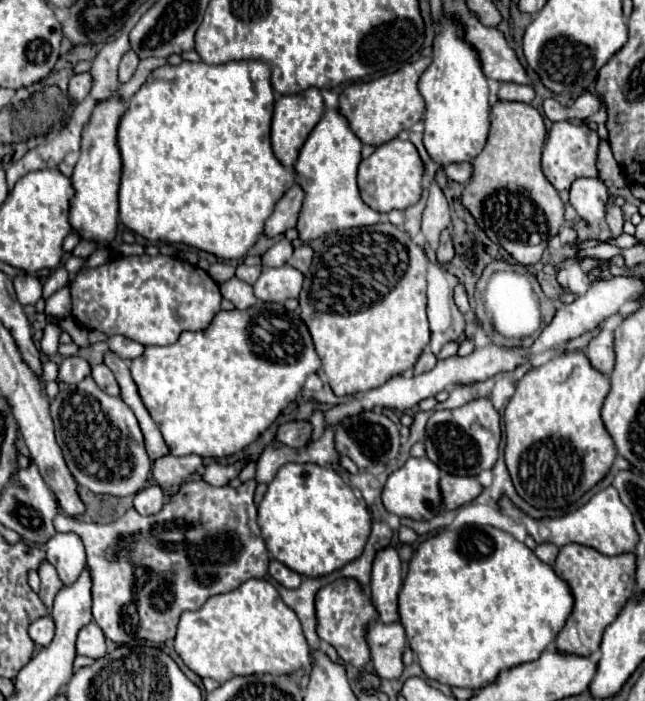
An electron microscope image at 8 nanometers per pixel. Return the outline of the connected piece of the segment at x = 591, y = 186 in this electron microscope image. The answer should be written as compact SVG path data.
M576 179L570 189L570 203L590 227L596 227L606 215L608 187L602 179Z

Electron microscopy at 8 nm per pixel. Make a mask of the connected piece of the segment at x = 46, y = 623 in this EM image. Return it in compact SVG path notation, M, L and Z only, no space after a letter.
M46 615L46 617L36 619L36 621L30 625L28 633L30 633L30 637L32 637L34 643L38 643L38 645L42 645L42 647L50 645L52 639L54 639L54 621L52 621L52 617Z

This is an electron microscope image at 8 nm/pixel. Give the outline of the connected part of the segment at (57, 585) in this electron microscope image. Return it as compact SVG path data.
M46 559L40 563L38 567L38 575L40 575L40 599L46 603L48 609L52 609L54 597L56 593L62 589L64 583L60 583L60 577L56 573L56 567L52 567Z

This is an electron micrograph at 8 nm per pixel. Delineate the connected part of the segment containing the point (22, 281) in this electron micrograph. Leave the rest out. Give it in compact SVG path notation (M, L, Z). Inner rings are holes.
M16 275L14 289L22 305L34 305L42 297L42 283L32 275Z

